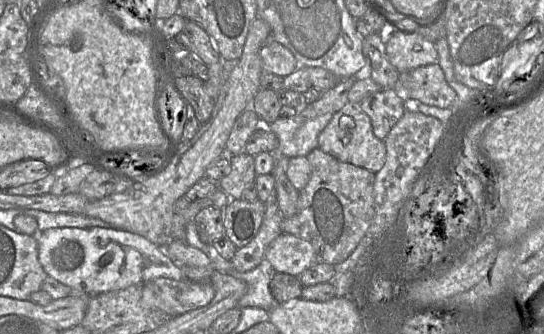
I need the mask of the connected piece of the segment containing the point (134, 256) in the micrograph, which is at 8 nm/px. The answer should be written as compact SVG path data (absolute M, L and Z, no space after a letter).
M49 228L43 232L36 231L32 236L38 242L38 259L47 276L69 286L72 293L96 295L104 292L120 290L136 284L145 284L156 278L164 277L184 280L186 277L180 267L166 255L165 251L146 238L113 228Z

